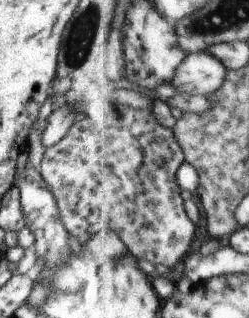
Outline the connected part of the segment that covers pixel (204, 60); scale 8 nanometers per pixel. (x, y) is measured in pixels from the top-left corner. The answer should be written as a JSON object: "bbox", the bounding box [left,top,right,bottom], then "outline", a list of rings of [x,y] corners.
{"bbox":[171,51,228,97],"outline":[[[209,51],[190,53],[171,84],[179,93],[209,97],[224,85],[228,70]]]}

